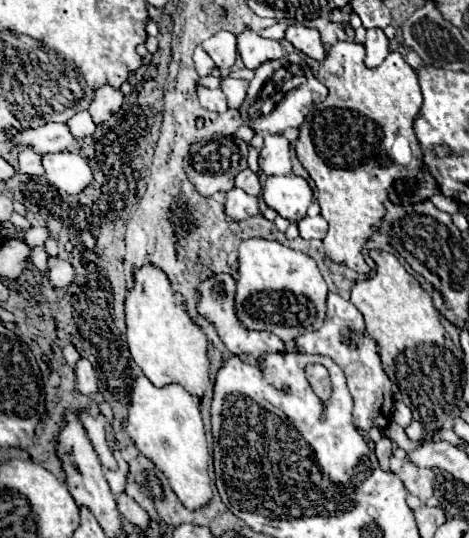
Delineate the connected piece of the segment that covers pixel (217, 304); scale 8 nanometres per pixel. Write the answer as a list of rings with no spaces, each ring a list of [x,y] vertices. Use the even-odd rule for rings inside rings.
[[[214,274],[212,278],[206,278],[204,282],[200,282],[198,286],[196,310],[202,318],[206,318],[216,328],[224,346],[238,358],[244,358],[244,362],[252,362],[256,366],[260,366],[264,354],[284,352],[284,342],[276,334],[270,334],[264,330],[248,330],[246,326],[240,326],[240,318],[236,318],[236,312],[232,312],[234,298],[236,298],[236,278],[230,274]]]

